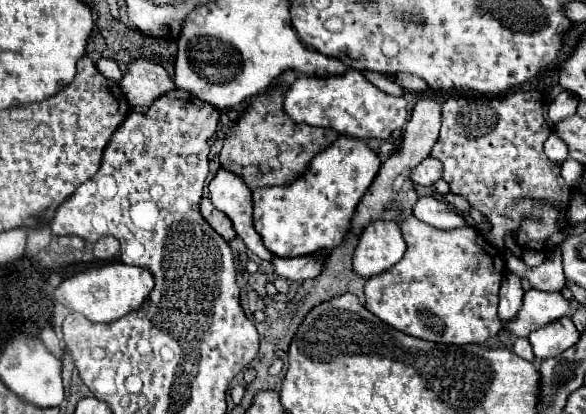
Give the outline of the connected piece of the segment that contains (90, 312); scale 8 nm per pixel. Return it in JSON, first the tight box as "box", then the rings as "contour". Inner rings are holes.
{"box":[55,261,153,323],"contour":[[[115,261],[99,267],[89,267],[67,277],[55,289],[55,299],[65,307],[69,307],[71,311],[85,315],[91,321],[109,323],[121,319],[131,311],[137,311],[141,303],[147,299],[147,295],[151,293],[151,289],[153,289],[153,275],[147,269]]]}

